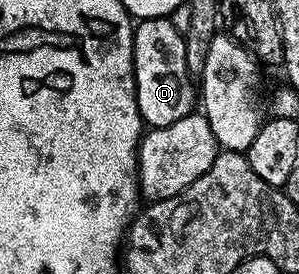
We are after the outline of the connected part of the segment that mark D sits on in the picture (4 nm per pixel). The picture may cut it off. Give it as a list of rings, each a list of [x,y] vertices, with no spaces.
[[[170,17],[145,18],[135,26],[133,36],[133,60],[135,61],[135,91],[137,92],[137,108],[141,112],[144,123],[148,127],[167,126],[190,114],[197,106],[197,90],[191,81],[193,75],[186,68],[184,31],[172,24]]]

